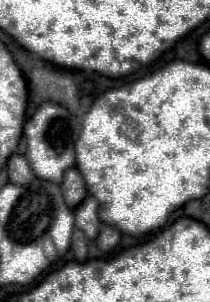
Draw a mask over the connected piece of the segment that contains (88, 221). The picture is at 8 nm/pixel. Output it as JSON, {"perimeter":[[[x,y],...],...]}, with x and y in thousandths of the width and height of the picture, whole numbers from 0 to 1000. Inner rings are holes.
{"perimeter":[[[433,646],[386,672],[386,685],[357,685],[357,752],[386,758],[424,791],[462,785],[471,758],[471,712],[462,712],[462,659]]]}

